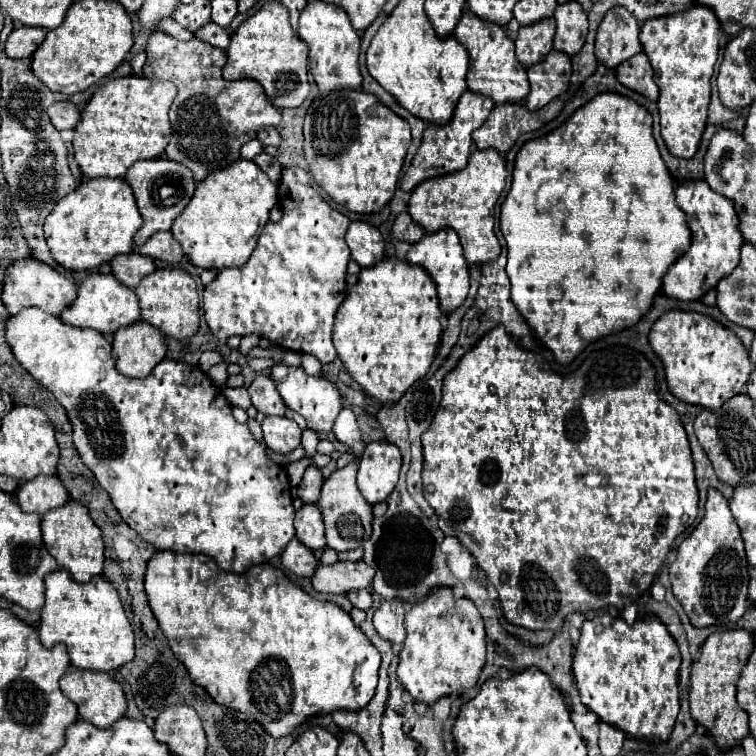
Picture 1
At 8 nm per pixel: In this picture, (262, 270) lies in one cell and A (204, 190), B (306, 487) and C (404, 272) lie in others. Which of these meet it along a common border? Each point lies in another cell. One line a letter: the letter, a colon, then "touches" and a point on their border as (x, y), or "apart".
A: touches (250, 253)
B: apart
C: touches (333, 323)

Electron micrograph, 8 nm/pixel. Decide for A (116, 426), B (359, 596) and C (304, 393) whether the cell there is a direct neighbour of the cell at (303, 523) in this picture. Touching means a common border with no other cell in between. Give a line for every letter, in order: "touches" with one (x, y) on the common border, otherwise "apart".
A: touches (293, 524)
B: apart
C: apart

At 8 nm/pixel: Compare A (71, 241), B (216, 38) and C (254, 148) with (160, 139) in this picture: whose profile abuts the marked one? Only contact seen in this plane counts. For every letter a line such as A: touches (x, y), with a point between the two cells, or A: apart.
A: touches (104, 177)
B: apart
C: apart

